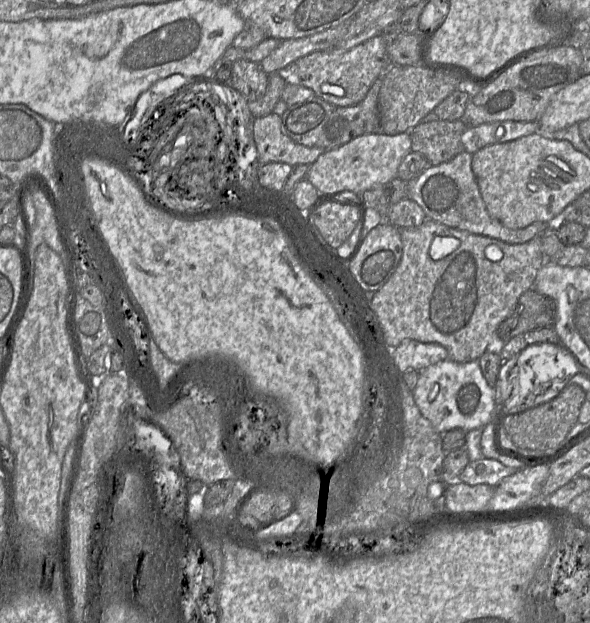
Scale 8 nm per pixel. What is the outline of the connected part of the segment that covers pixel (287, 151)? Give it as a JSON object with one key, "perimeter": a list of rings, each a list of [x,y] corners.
{"perimeter":[[[271,112],[257,117],[253,124],[253,138],[259,164],[283,162],[291,166],[312,164],[326,149],[301,145],[282,131],[281,116]]]}

